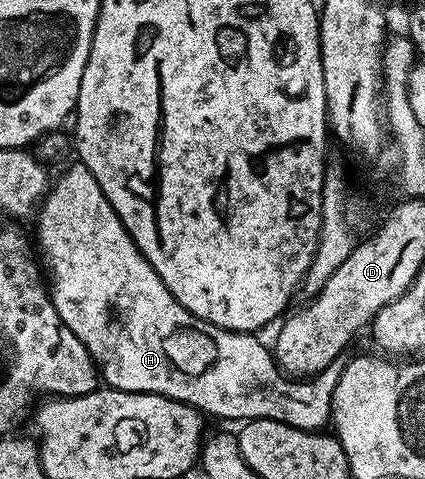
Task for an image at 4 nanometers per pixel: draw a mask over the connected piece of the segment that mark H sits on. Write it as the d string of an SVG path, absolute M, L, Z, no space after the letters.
M75 165L57 182L55 179L44 195L35 215L35 241L43 265L52 269L50 293L54 308L66 328L82 340L103 381L105 378L108 381L105 383L113 390L161 394L176 402L185 402L205 416L213 414L216 418L239 420L269 418L299 430L323 431L332 417L332 393L345 372L349 355L340 354L319 374L303 380L289 380L276 365L273 351L269 347L267 350L255 333L223 330L182 308L126 232L118 212L114 212L110 200L106 200L90 168Z

